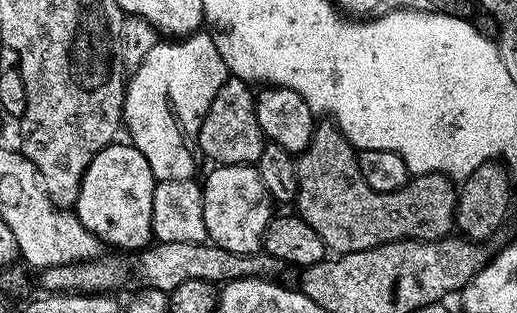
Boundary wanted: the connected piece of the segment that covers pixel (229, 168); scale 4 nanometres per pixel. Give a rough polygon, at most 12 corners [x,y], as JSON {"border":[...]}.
{"border":[[255,166],[202,179],[208,239],[230,253],[264,245],[274,200]]}

